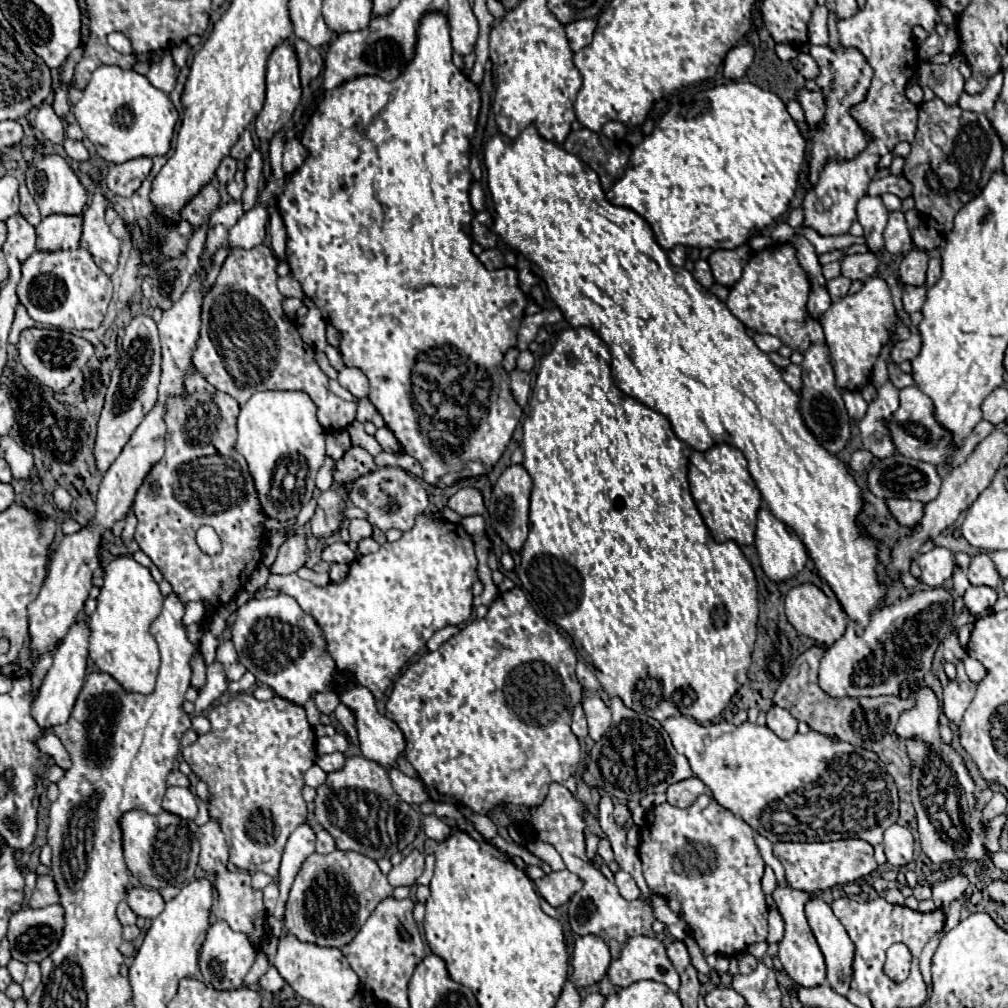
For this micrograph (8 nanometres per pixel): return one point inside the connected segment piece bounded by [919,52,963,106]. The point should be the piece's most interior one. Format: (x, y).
(945, 80)

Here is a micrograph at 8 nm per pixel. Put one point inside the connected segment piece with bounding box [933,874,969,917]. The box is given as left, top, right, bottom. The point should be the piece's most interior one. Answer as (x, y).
(944, 893)

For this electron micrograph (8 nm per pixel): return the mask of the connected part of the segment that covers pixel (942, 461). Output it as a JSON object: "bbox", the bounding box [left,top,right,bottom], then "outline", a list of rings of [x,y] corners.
{"bbox":[885,386,995,468],"outline":[[[909,386],[909,388],[901,390],[899,408],[897,408],[897,412],[893,412],[889,416],[889,420],[885,420],[885,426],[889,430],[889,436],[891,436],[891,442],[893,442],[893,446],[897,450],[897,454],[907,456],[907,458],[915,458],[915,460],[923,460],[923,462],[929,462],[929,464],[935,464],[935,466],[949,466],[949,468],[955,468],[955,466],[963,464],[967,460],[967,456],[975,450],[975,446],[981,440],[985,440],[995,428],[991,422],[981,420],[973,428],[971,436],[963,442],[963,446],[961,448],[953,448],[951,446],[951,434],[943,426],[939,426],[935,416],[933,416],[931,398],[925,396],[915,386]]]}

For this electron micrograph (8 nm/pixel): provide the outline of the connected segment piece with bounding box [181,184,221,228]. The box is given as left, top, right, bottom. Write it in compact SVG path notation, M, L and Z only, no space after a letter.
M207 184L207 186L183 208L181 216L183 216L183 220L187 220L187 222L193 224L195 228L199 228L199 226L203 226L203 224L209 220L211 212L219 208L219 204L221 204L221 196L219 196L217 188L211 186L211 184Z

